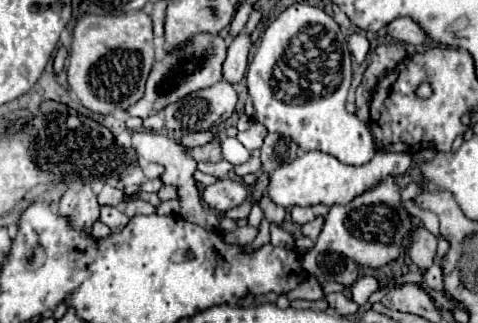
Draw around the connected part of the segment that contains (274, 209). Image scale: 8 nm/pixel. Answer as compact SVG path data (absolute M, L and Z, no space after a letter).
M267 196L261 198L261 210L265 212L265 218L271 222L271 224L277 224L281 226L283 224L283 218L285 218L285 210L277 204L273 204Z

